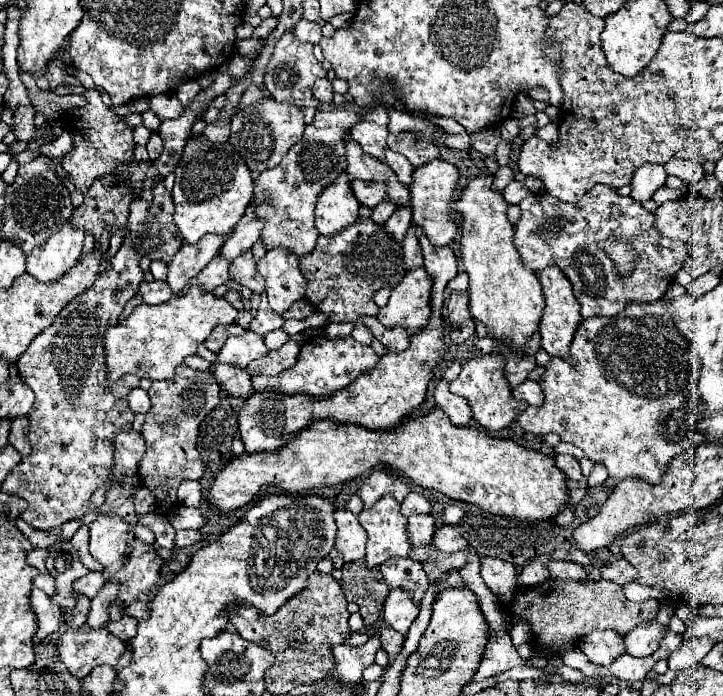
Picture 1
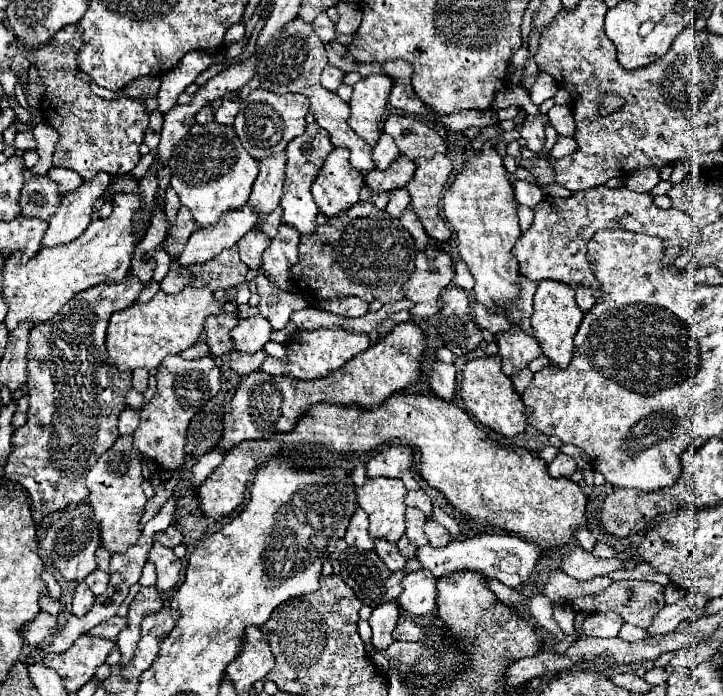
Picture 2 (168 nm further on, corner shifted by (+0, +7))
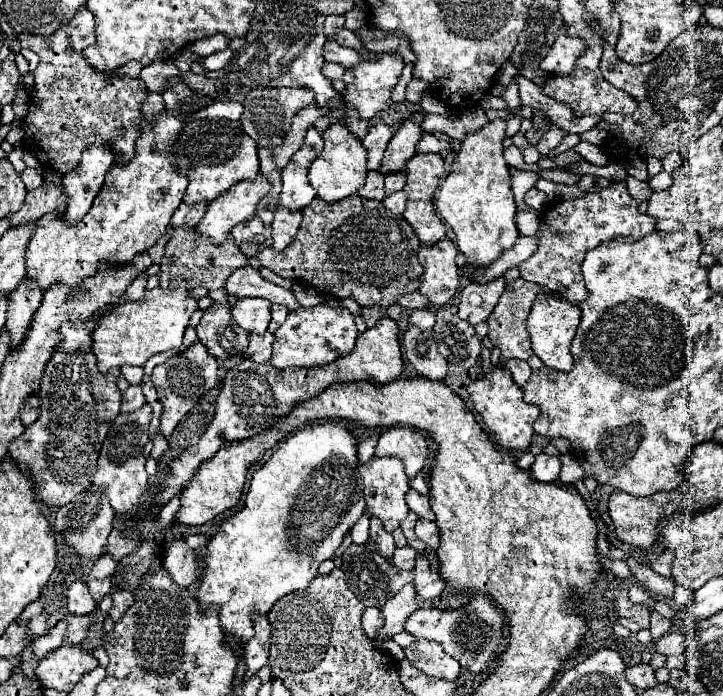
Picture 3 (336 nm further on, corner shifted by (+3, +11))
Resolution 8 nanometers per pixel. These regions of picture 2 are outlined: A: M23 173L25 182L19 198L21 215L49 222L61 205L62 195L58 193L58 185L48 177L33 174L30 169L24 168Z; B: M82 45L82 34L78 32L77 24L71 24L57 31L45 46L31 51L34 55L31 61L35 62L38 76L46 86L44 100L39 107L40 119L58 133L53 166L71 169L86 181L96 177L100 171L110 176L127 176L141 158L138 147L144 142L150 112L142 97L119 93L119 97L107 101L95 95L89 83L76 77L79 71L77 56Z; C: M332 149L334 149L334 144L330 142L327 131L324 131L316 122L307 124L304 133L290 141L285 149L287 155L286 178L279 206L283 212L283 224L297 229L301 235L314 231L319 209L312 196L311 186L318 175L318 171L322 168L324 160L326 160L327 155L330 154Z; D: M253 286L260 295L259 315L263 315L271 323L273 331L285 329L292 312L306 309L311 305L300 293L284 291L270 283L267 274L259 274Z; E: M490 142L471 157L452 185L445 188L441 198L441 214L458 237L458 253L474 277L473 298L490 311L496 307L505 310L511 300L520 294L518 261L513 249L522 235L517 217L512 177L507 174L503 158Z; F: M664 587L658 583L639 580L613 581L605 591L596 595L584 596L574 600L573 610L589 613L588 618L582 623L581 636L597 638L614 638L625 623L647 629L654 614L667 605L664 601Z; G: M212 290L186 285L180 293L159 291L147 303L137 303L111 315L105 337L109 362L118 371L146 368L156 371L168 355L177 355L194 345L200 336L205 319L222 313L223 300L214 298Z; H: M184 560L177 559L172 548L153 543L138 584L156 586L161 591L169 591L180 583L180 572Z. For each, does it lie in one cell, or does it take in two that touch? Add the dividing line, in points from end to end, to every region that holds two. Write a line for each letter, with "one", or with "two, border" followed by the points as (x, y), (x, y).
A: one
B: one
C: one
D: one
E: one
F: two, border (589, 614), (593, 612), (614, 611), (625, 621)
G: one
H: two, border (148, 560), (152, 561), (156, 570), (155, 585)

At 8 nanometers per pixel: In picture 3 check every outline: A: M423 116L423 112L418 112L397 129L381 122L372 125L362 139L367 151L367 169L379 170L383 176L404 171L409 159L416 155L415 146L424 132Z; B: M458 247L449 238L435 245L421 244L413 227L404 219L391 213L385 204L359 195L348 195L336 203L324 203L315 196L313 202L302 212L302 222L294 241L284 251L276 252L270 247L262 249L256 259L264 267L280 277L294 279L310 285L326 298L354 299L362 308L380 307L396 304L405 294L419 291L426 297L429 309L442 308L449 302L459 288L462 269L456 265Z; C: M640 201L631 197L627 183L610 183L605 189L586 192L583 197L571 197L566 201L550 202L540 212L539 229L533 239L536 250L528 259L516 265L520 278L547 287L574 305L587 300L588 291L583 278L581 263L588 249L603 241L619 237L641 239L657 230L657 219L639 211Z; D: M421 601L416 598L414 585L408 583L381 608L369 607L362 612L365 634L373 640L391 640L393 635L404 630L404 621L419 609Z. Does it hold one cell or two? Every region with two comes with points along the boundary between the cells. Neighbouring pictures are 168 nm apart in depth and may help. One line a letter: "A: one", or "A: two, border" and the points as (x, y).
A: two, border (395, 129), (383, 153), (379, 169)
B: two, border (421, 244), (417, 254), (417, 259), (421, 265), (418, 289)
C: one
D: two, border (380, 608), (379, 614), (382, 620), (375, 631), (376, 637)

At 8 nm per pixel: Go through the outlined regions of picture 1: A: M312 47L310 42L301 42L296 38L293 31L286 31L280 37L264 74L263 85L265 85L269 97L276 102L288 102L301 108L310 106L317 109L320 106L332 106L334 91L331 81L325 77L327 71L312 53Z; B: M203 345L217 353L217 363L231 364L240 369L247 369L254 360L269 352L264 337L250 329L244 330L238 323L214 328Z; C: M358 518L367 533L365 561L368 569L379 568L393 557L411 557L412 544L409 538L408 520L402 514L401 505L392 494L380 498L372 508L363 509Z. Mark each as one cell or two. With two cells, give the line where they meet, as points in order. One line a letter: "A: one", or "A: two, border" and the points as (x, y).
A: two, border (324, 77), (319, 77), (311, 87), (313, 97), (320, 105)
B: two, border (245, 330), (240, 334), (231, 335), (218, 352)
C: one

